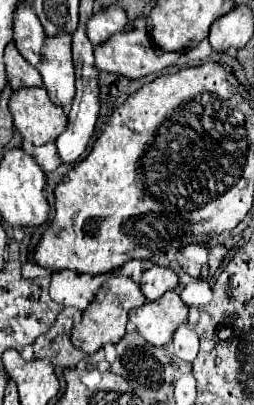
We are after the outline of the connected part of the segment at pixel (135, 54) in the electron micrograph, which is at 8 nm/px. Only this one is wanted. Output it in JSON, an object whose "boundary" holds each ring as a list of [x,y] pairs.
{"boundary":[[[133,29],[133,31],[119,33],[119,37],[113,37],[111,41],[107,41],[107,45],[95,47],[95,67],[99,71],[119,73],[129,79],[139,79],[139,77],[145,77],[145,75],[151,75],[155,71],[163,71],[163,69],[175,65],[177,59],[181,59],[185,53],[187,53],[187,49],[171,51],[171,53],[161,51],[155,47],[147,29]]]}

